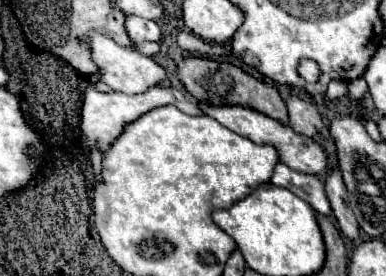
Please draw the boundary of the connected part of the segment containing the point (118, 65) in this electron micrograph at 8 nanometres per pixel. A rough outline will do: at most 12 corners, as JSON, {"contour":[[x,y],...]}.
{"contour":[[101,32],[85,38],[101,80],[115,92],[143,94],[165,80],[149,56]]}

